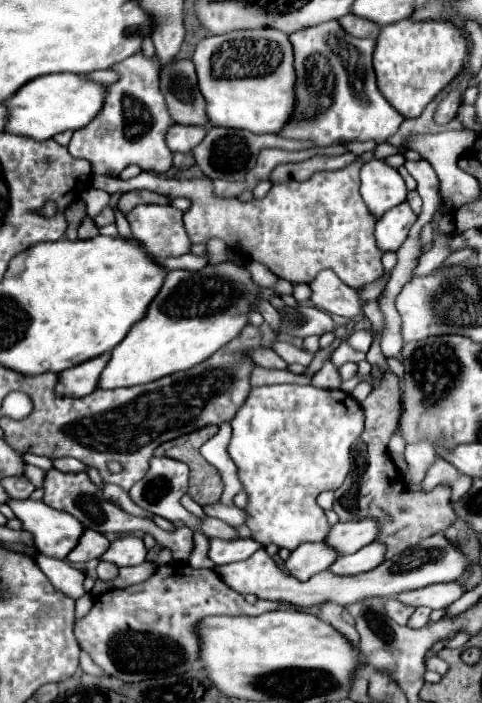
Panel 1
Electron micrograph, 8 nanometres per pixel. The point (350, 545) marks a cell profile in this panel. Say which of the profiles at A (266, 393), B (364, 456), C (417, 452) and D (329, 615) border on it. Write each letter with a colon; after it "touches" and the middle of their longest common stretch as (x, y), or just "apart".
A: touches (328, 534)
B: touches (365, 517)
C: apart
D: apart

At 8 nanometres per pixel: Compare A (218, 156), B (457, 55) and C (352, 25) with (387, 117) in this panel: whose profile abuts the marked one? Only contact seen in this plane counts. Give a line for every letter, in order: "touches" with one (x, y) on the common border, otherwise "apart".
A: touches (299, 139)
B: touches (379, 88)
C: touches (352, 34)

